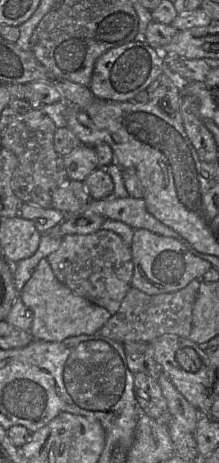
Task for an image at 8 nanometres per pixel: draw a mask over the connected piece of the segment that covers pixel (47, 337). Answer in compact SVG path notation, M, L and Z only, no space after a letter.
M41 259L31 278L19 293L31 313L31 334L34 340L59 342L72 336L97 334L112 316L108 310L76 295L54 275L47 259Z

